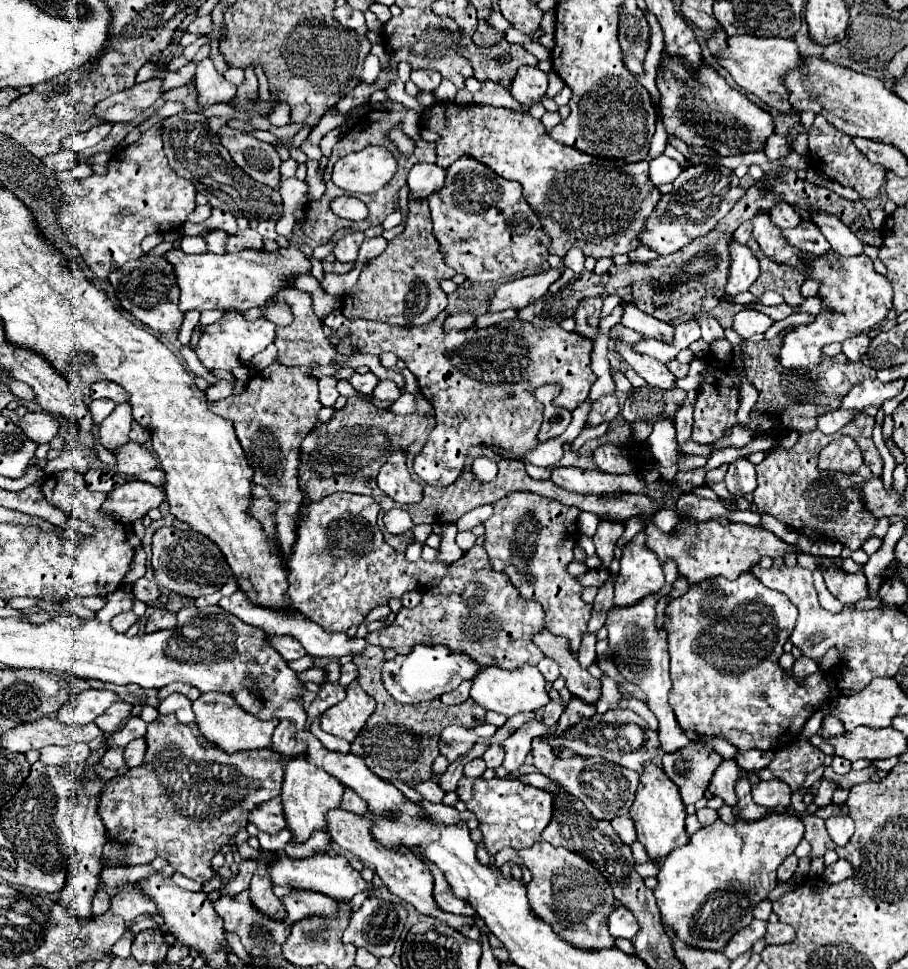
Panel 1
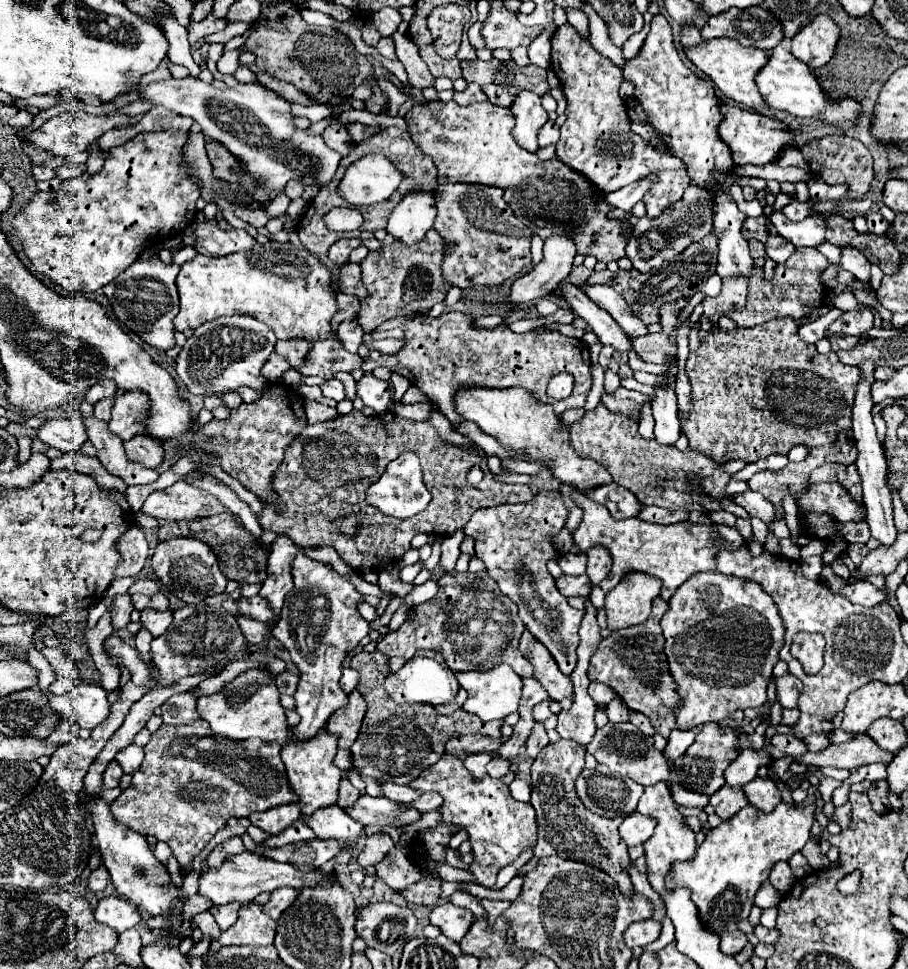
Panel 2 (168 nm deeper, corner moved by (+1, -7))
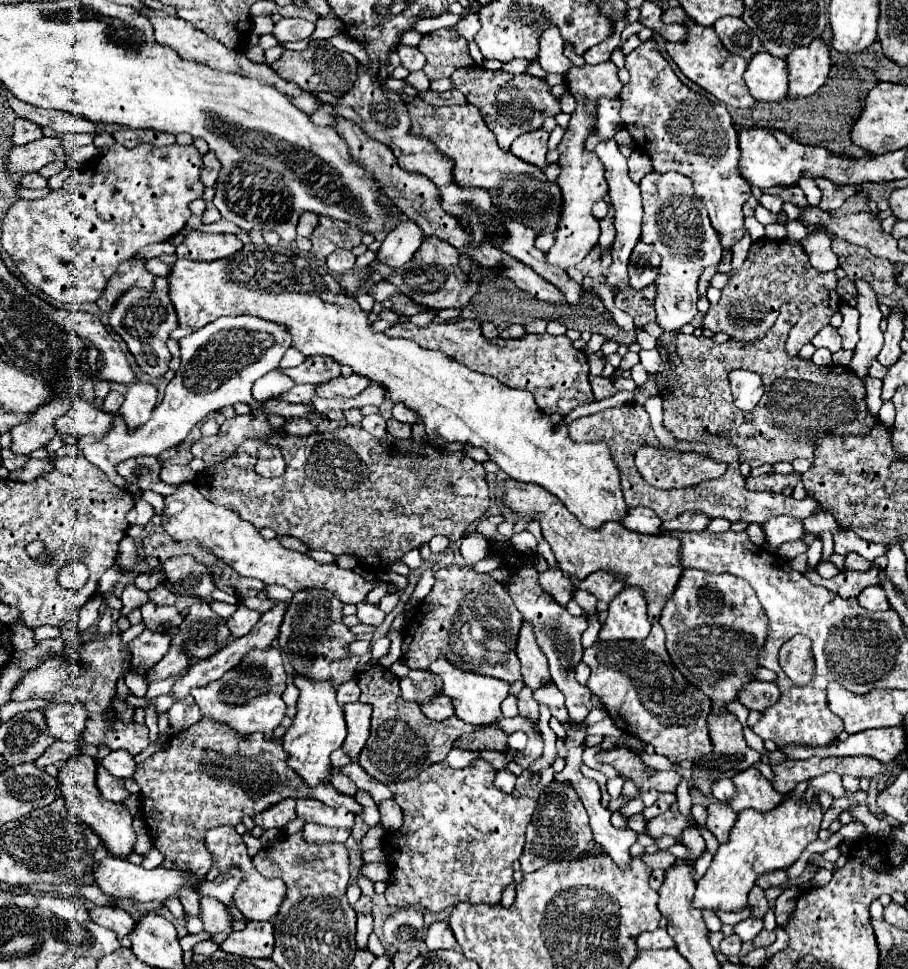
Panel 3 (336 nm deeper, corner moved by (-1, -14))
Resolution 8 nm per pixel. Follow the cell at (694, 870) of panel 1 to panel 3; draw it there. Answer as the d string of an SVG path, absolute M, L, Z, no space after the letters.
M789 794L777 808L769 812L743 810L731 828L729 842L719 846L711 866L697 880L697 892L693 898L695 908L719 908L725 902L725 912L741 912L747 906L747 894L755 886L755 878L767 870L781 870L791 866L805 846L817 840L823 810L819 800Z

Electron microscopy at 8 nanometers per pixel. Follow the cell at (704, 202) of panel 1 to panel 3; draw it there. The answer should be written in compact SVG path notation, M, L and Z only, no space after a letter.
M639 242L629 258L629 284L635 290L643 290L653 284L659 272L659 262L661 256L649 244Z

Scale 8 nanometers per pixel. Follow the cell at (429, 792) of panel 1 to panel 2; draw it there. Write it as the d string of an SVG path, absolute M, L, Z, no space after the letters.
M383 783L383 793L387 795L387 799L399 801L399 803L413 803L423 795L417 789L409 789L409 785L395 785L395 783Z

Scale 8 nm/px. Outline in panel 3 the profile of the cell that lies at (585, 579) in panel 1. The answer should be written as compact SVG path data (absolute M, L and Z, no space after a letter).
M549 568L543 574L539 574L541 588L549 592L561 606L565 606L573 598L573 582L559 570L559 568Z

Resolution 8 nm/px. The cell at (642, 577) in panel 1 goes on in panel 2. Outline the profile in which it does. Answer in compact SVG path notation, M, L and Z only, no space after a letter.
M631 571L605 597L609 629L625 629L643 623L651 613L651 601L659 595L661 581L653 575Z

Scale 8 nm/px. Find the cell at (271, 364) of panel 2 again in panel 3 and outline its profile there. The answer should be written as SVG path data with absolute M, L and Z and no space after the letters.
M289 348L287 352L285 352L285 356L283 356L283 360L281 360L281 368L289 368L289 366L299 366L301 362L305 360L305 356L301 354L301 352L297 352L297 348Z

